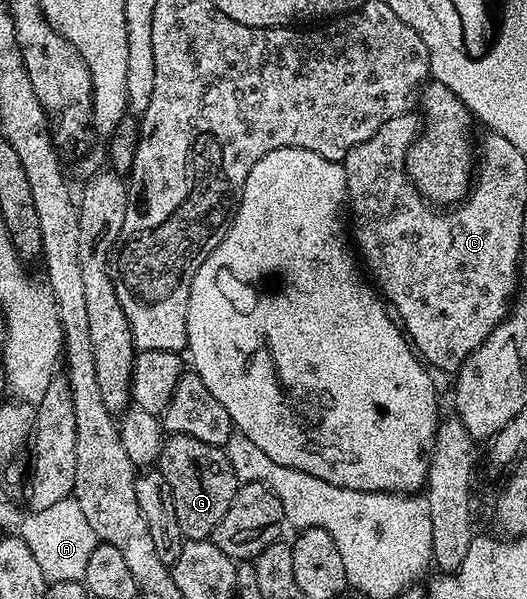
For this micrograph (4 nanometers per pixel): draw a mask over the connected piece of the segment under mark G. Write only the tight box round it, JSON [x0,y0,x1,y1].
[156,435,240,541]

